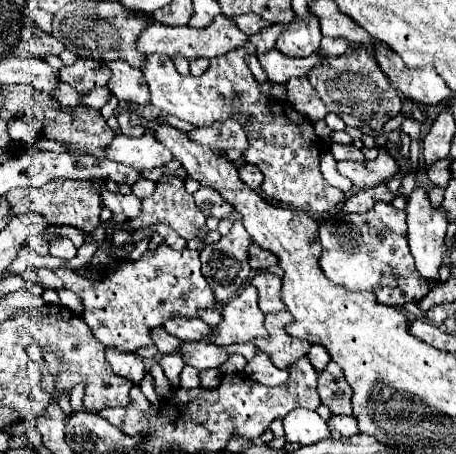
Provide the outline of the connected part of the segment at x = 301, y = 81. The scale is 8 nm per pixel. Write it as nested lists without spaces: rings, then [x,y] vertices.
[[[293,77],[287,83],[289,103],[295,111],[299,111],[303,117],[311,121],[319,121],[327,115],[327,107],[319,99],[315,87],[307,81],[307,77]]]

